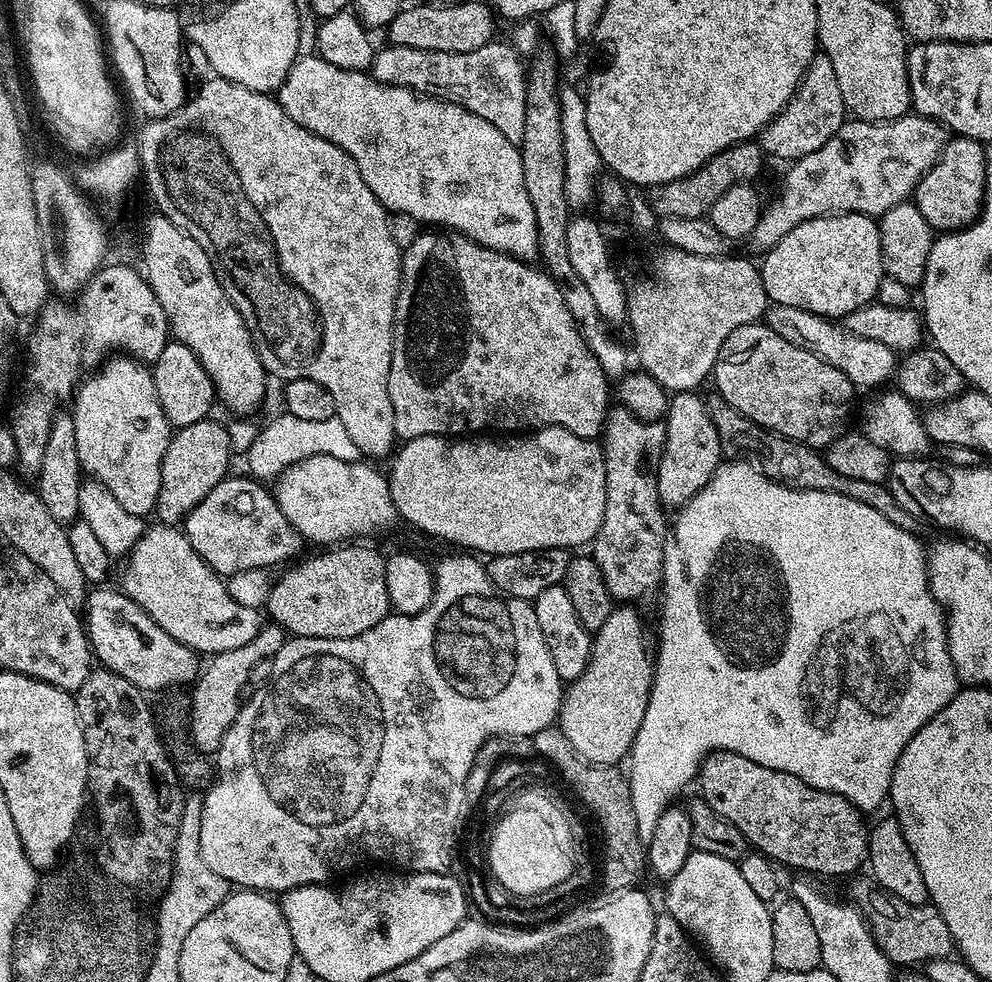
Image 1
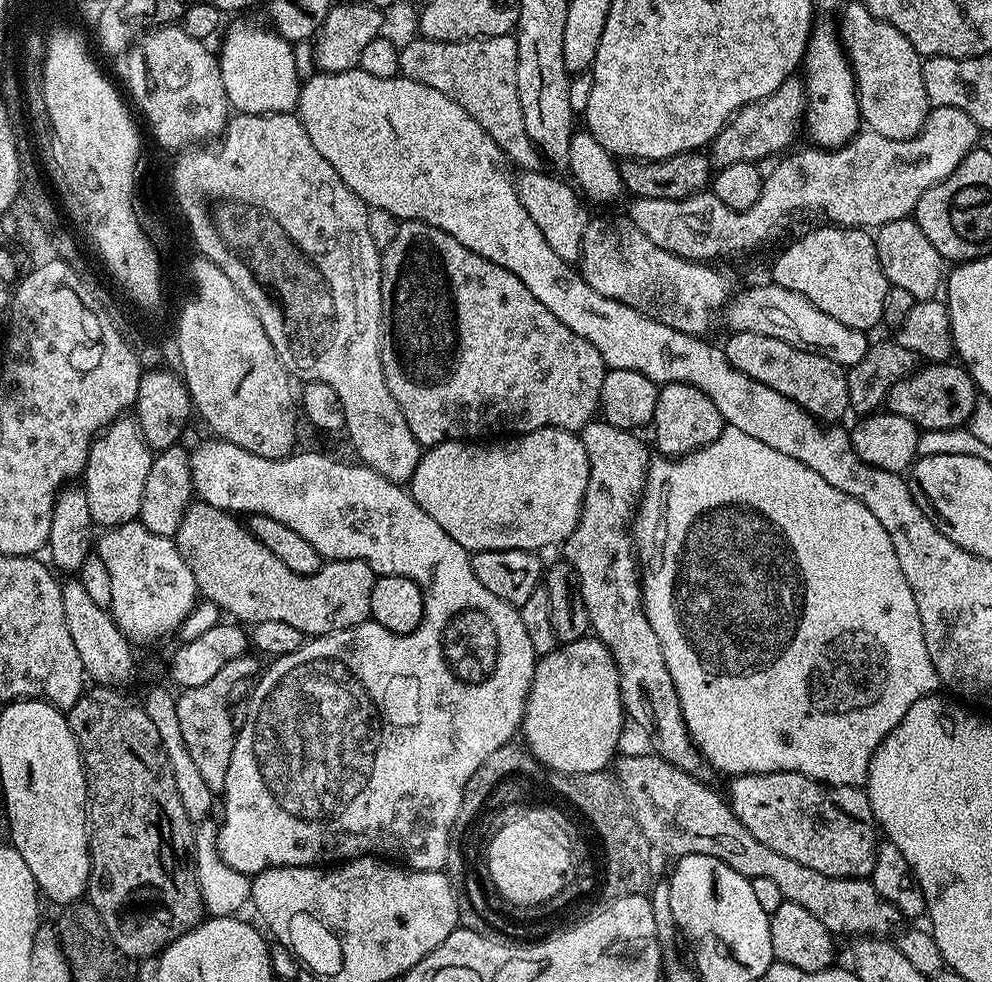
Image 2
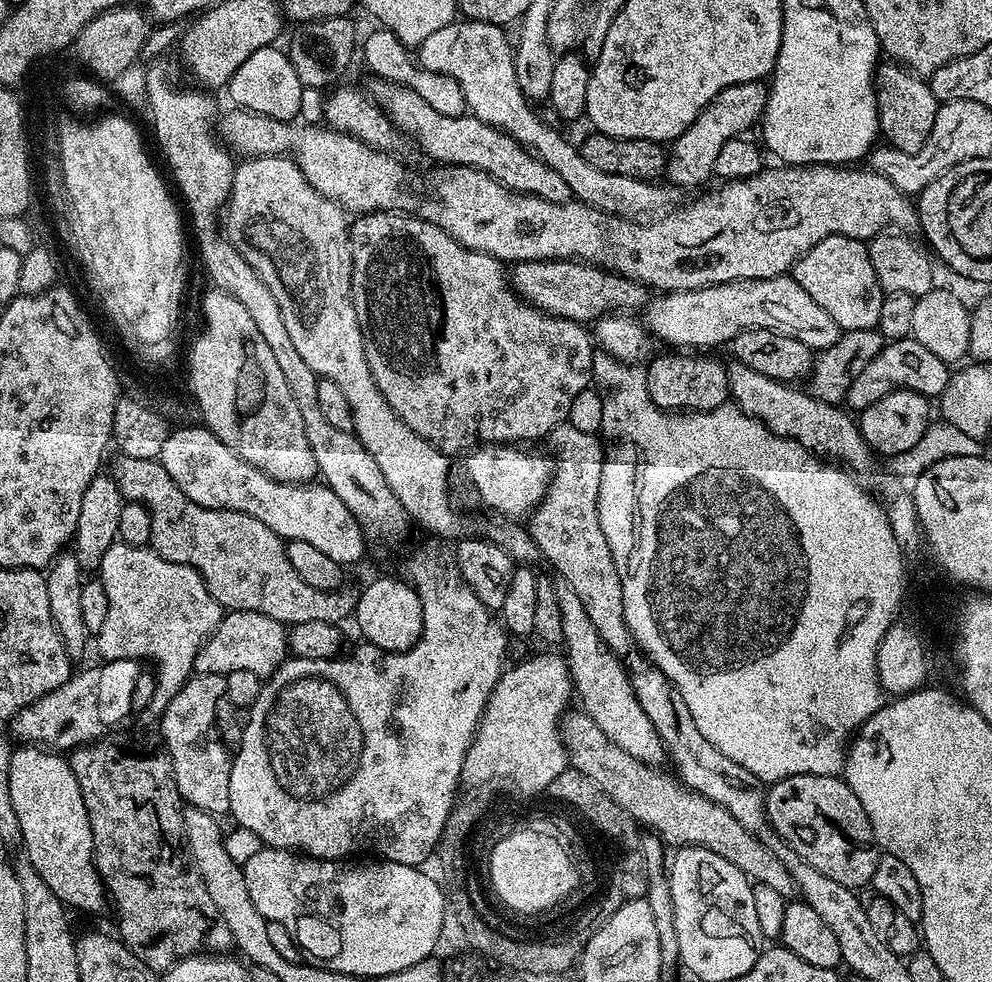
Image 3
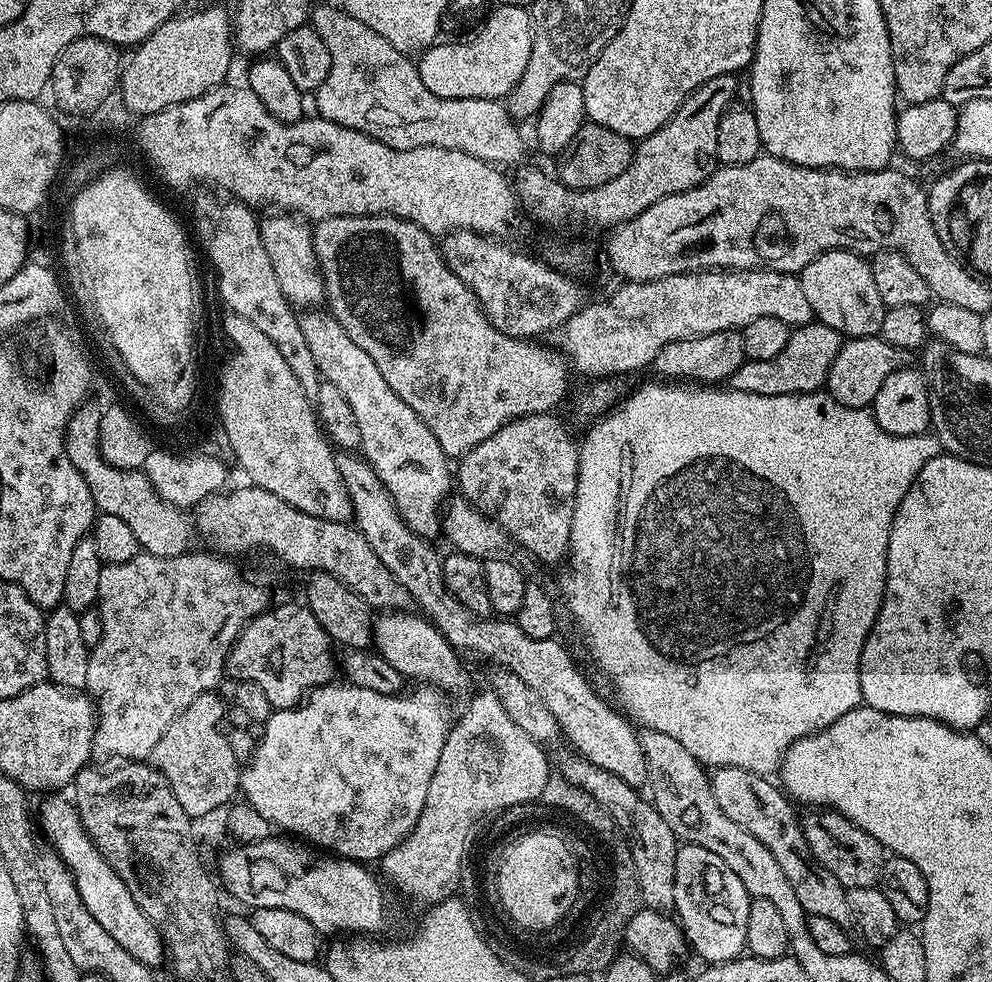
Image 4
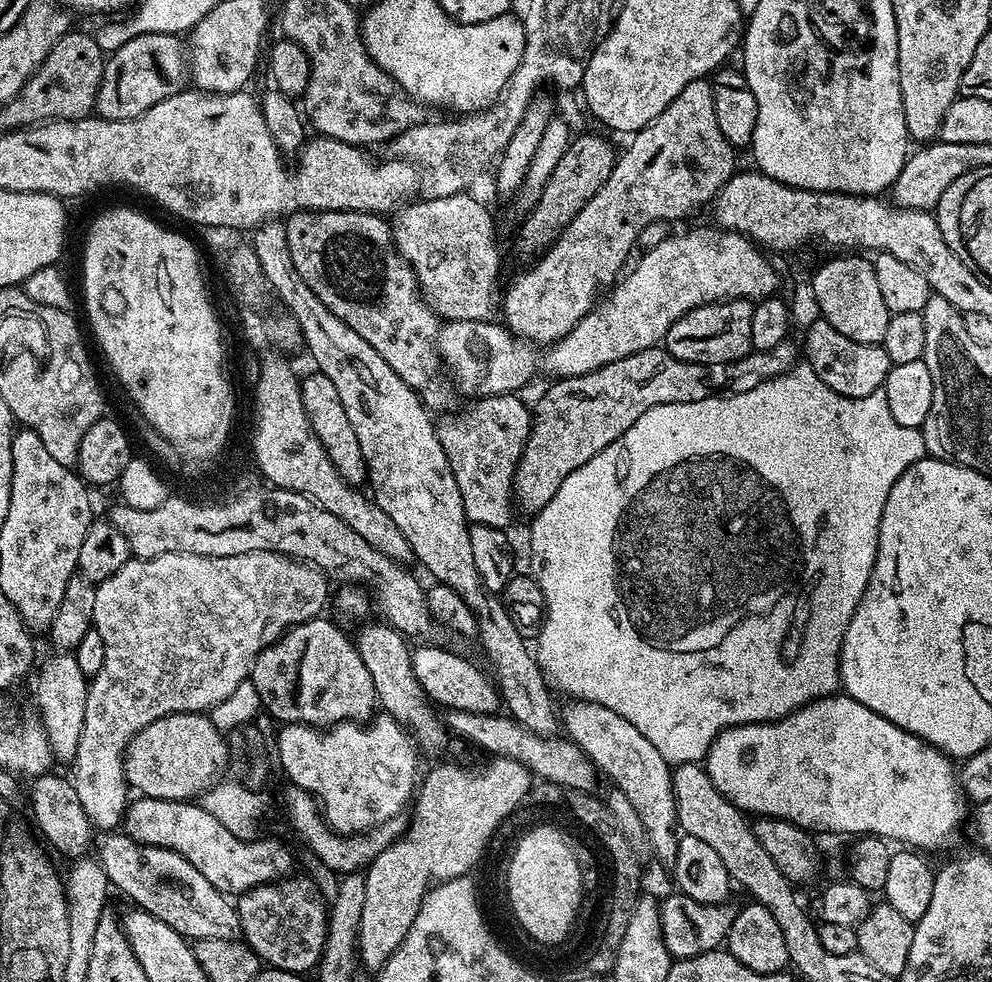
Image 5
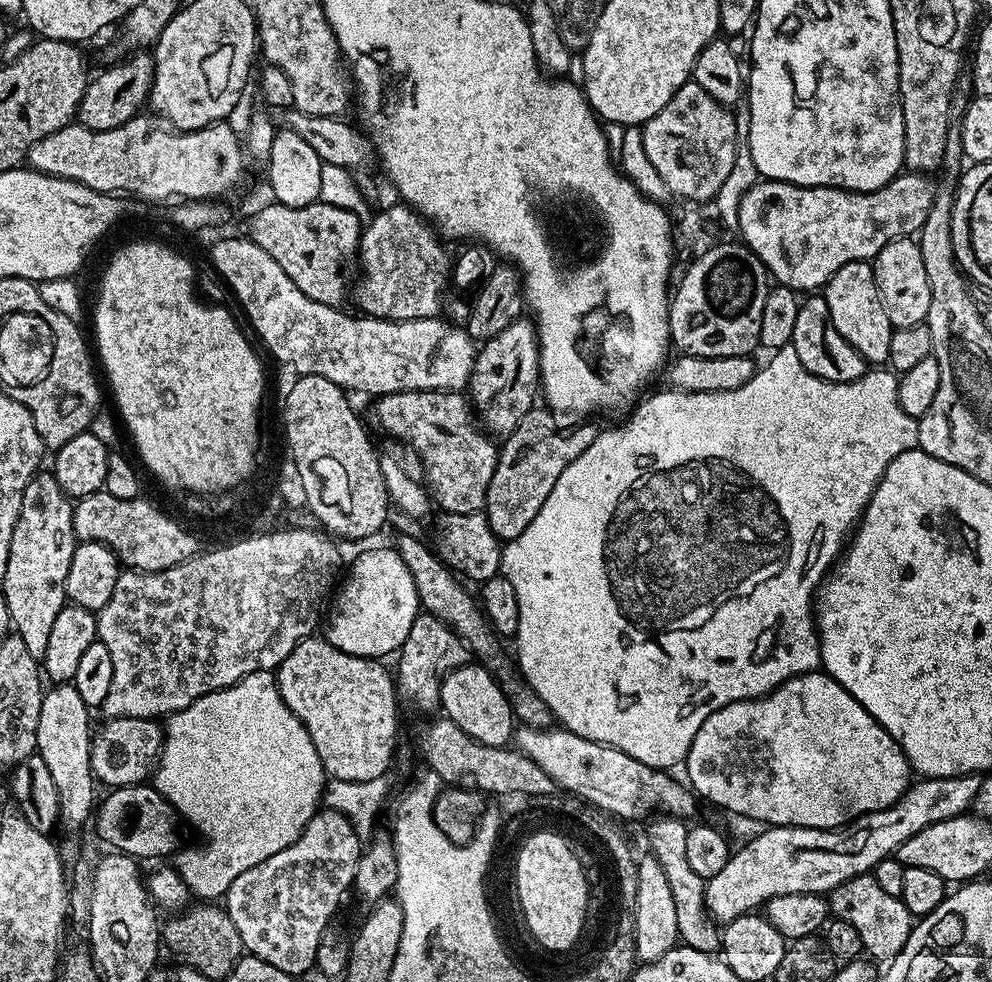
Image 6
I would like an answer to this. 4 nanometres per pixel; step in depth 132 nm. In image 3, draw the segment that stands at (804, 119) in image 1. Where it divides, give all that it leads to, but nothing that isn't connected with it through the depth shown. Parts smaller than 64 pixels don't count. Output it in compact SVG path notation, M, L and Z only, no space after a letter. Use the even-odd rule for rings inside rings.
M746 82L726 86L706 107L694 118L690 125L678 139L671 141L670 151L667 153L668 167L666 180L669 185L681 190L696 188L714 176L714 161L726 142L737 139L752 123L759 121L764 115L764 107L768 101L768 89L760 82Z

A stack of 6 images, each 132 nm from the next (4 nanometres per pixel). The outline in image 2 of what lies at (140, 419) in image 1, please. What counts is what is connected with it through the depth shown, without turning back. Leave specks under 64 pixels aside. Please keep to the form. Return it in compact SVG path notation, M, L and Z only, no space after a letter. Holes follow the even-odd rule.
M135 419L113 420L97 435L90 446L88 461L82 473L82 487L90 506L93 525L107 530L133 523L140 515L142 489L146 487L146 474L150 474L153 449L148 447Z

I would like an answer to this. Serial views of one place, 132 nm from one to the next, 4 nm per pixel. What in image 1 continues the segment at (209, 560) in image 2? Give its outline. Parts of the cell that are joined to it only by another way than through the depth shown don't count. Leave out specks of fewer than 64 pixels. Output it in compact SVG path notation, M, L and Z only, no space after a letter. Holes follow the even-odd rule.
M348 542L343 546L326 550L322 556L314 556L302 564L297 563L290 572L275 577L266 605L271 623L280 625L285 633L293 637L306 638L354 638L366 634L378 622L389 619L392 603L386 592L386 559L385 553L376 548L367 548L364 542Z

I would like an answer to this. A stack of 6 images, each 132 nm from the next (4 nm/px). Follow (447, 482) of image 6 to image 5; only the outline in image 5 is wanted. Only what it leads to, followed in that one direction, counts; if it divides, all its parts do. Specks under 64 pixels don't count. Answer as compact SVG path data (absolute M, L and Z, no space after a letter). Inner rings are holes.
M516 394L485 396L469 403L468 412L453 411L435 425L462 494L464 513L472 524L507 529L512 520L512 483L532 429L532 412L520 398Z

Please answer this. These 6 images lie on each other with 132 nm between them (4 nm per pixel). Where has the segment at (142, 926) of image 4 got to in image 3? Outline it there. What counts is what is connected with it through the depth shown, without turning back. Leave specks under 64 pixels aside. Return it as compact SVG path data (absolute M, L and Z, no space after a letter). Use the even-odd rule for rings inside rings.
M43 746L17 747L10 758L10 798L22 830L23 855L42 874L42 882L69 909L102 911L106 893L92 855L90 818L67 759Z

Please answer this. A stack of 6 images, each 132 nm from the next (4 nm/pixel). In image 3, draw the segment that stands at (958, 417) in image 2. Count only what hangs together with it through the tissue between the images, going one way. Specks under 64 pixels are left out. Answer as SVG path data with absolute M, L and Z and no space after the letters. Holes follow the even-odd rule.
M911 338L893 340L885 343L884 349L872 363L857 372L852 380L852 388L848 391L846 404L849 409L862 410L898 388L909 388L911 392L917 392L929 398L938 398L946 390L949 375L949 365L945 364L942 358L930 354L930 350L922 346L922 342Z

